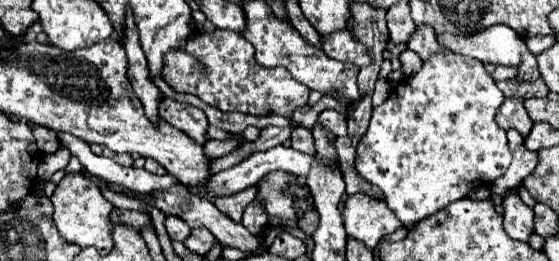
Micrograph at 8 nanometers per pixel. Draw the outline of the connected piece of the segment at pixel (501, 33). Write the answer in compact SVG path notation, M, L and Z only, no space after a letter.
M492 25L484 31L478 31L470 37L460 37L460 35L452 35L452 33L442 33L438 35L438 43L444 45L446 49L460 53L460 55L468 55L474 57L482 63L494 63L494 65L514 65L518 67L518 81L534 81L540 77L538 73L538 65L536 65L536 55L532 55L524 43L524 39L510 27L506 25Z

